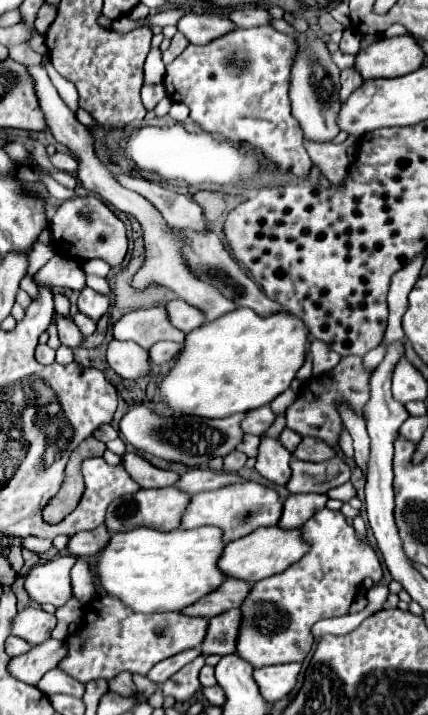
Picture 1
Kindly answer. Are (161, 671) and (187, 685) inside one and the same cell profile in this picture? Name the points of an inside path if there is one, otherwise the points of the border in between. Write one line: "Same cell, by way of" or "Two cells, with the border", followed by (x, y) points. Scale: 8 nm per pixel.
Two cells, with the border (160, 686), (168, 678), (176, 675), (176, 672), (179, 672), (186, 664), (189, 664), (201, 655)

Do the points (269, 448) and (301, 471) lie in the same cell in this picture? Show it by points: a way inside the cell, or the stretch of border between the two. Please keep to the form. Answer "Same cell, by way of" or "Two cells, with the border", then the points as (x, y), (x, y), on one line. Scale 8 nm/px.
Two cells, with the border (285, 486), (288, 483), (288, 480), (290, 480), (291, 476), (291, 468), (289, 463), (292, 456)

